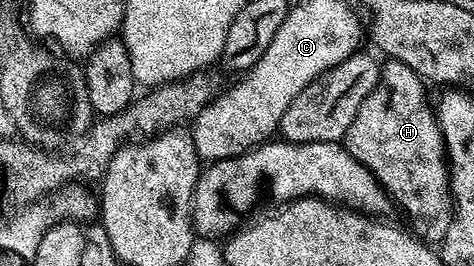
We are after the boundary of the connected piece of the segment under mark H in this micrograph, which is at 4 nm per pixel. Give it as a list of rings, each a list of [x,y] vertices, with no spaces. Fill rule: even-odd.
[[[395,60],[385,61],[380,83],[362,100],[362,108],[358,108],[354,124],[350,124],[346,145],[384,185],[399,209],[401,206],[408,213],[415,237],[439,244],[452,223],[454,203],[444,136],[430,98],[428,102],[427,88],[425,79],[414,68]]]

